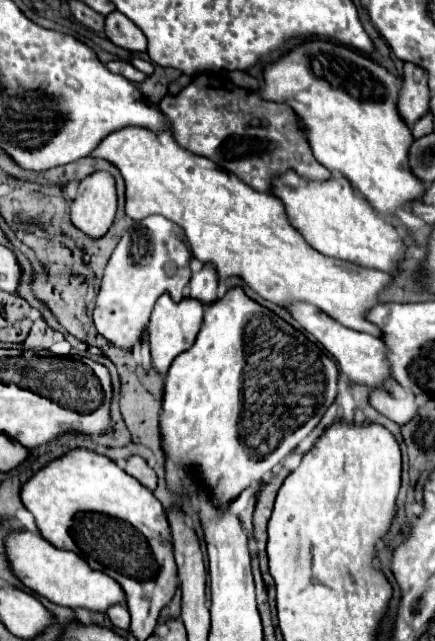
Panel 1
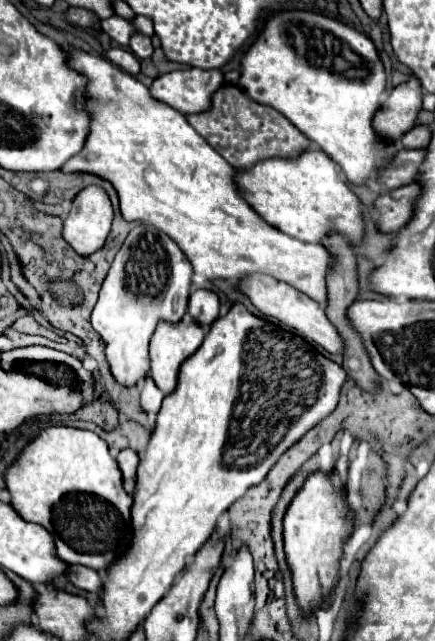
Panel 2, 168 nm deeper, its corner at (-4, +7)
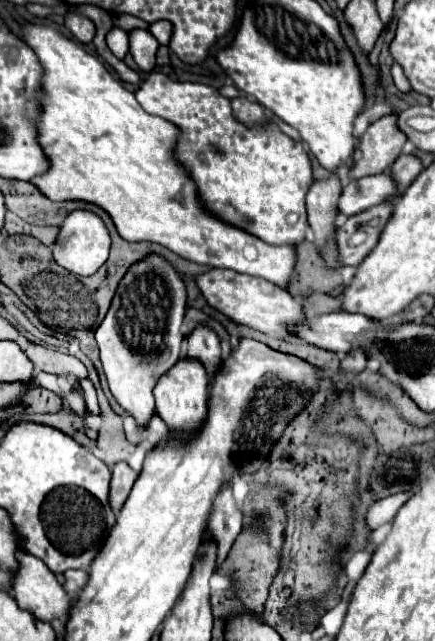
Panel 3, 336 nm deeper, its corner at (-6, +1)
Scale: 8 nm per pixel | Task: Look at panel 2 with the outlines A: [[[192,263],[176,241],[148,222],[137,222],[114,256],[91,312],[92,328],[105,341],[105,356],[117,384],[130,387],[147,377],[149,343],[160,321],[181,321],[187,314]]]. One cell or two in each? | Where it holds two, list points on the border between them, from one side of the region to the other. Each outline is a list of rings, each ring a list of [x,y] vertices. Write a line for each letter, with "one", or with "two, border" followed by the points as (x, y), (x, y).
A: one

